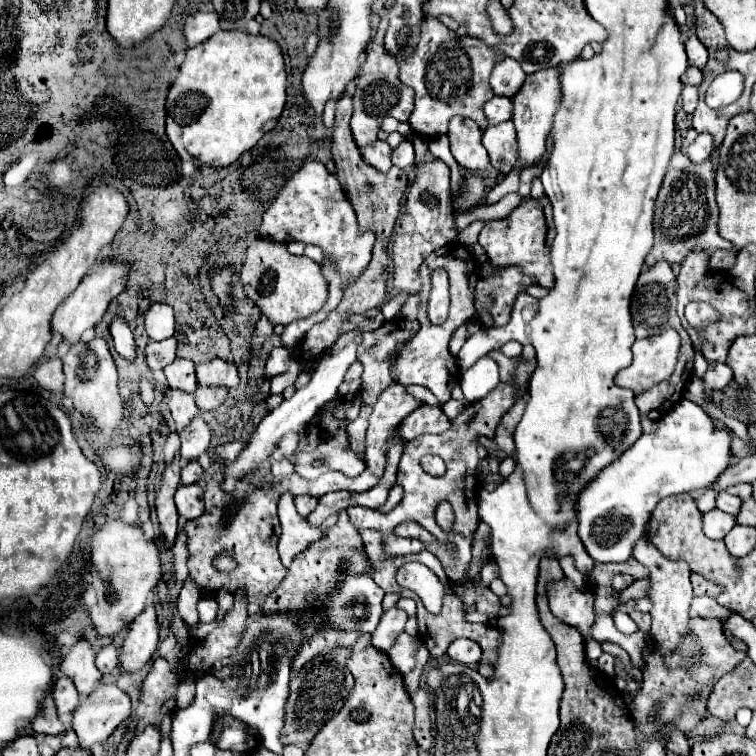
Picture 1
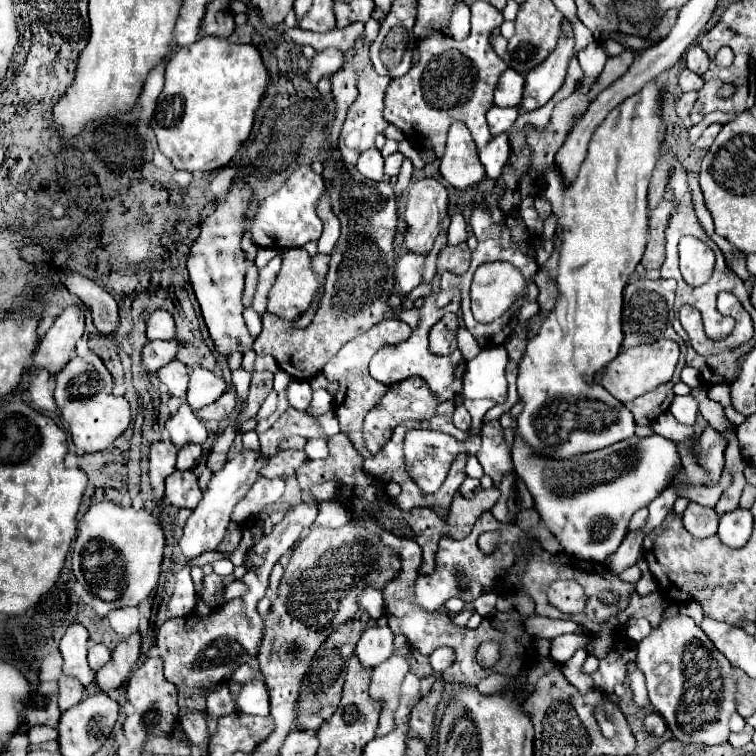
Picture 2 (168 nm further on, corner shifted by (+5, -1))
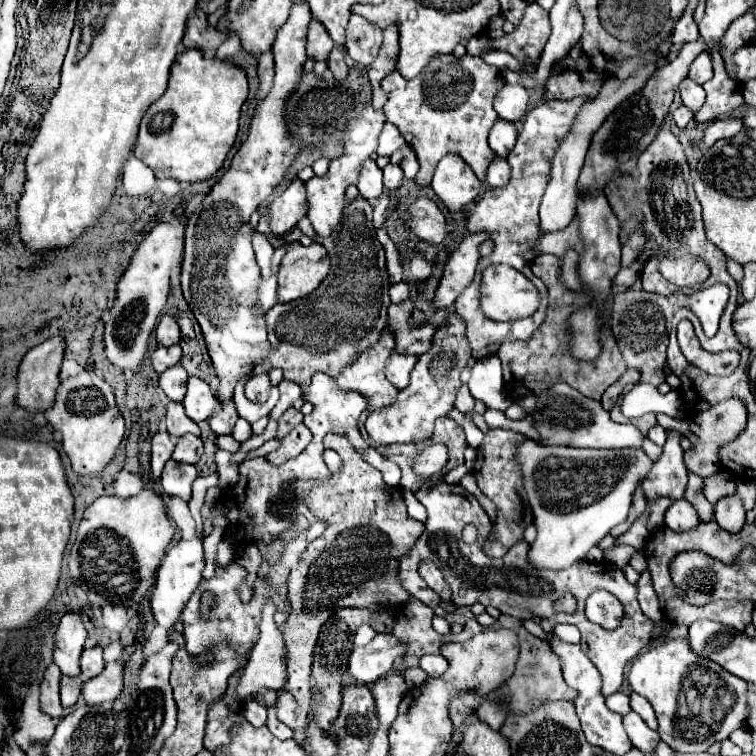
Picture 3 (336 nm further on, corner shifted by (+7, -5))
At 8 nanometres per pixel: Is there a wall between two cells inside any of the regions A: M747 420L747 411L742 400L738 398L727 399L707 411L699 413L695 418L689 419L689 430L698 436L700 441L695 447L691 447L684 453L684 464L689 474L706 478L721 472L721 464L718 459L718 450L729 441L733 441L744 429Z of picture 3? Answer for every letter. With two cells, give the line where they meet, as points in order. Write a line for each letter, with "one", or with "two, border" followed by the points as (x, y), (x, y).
A: one

